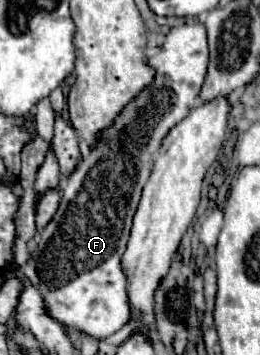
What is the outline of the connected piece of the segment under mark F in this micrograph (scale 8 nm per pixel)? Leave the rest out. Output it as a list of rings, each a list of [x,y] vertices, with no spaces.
[[[192,21],[172,27],[162,51],[148,63],[156,69],[156,79],[116,117],[114,125],[102,133],[96,149],[88,151],[76,171],[66,177],[60,207],[38,241],[40,265],[36,271],[50,315],[96,339],[106,339],[130,321],[122,255],[142,187],[150,177],[152,155],[164,135],[200,103],[200,89],[208,71],[204,25]]]

